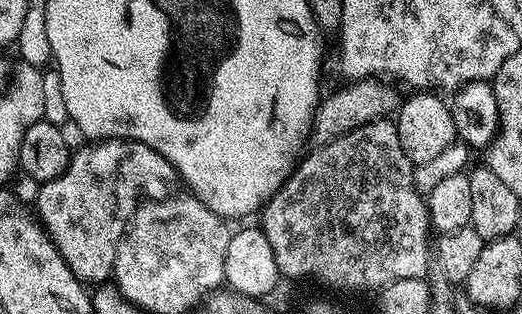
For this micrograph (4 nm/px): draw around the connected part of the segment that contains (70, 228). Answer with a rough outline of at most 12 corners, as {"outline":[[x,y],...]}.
{"outline":[[136,139],[92,142],[42,184],[38,222],[103,285],[139,187],[173,168]]}

